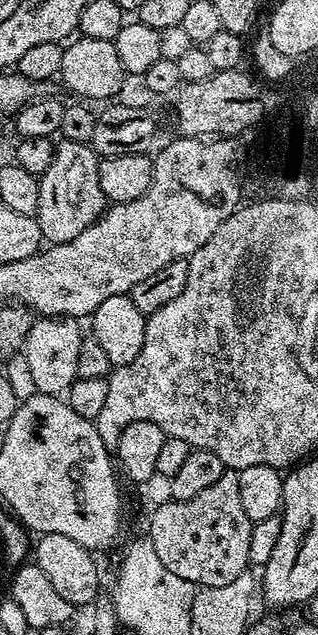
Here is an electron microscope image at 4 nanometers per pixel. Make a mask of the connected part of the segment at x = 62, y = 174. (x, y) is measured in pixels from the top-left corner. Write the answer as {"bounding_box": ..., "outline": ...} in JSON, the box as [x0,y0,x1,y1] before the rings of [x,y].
{"bounding_box":[36,140,108,245],"outline":[[[59,140],[55,144],[52,163],[48,163],[48,169],[38,178],[40,201],[36,214],[42,236],[50,245],[76,239],[80,231],[92,227],[92,223],[106,212],[108,202],[104,191],[100,191],[99,160],[87,143]]]}

